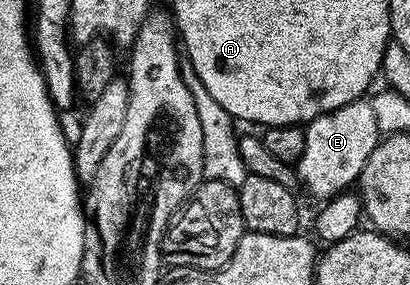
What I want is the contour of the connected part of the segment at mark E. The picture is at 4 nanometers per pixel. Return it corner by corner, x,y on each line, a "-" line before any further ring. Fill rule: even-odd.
362,99
360,101
352,101
343,107
339,107
330,113
324,113
308,122
304,126
305,138
307,139
307,147
303,147
303,159
299,159
295,166
297,175
302,186
309,188
309,193
313,197
318,197
318,202
324,203
330,197
336,197
338,193
346,192
350,188
349,185
360,178
363,167
367,163
367,159
371,155
371,151
377,145
382,131
376,123
375,107
372,100

